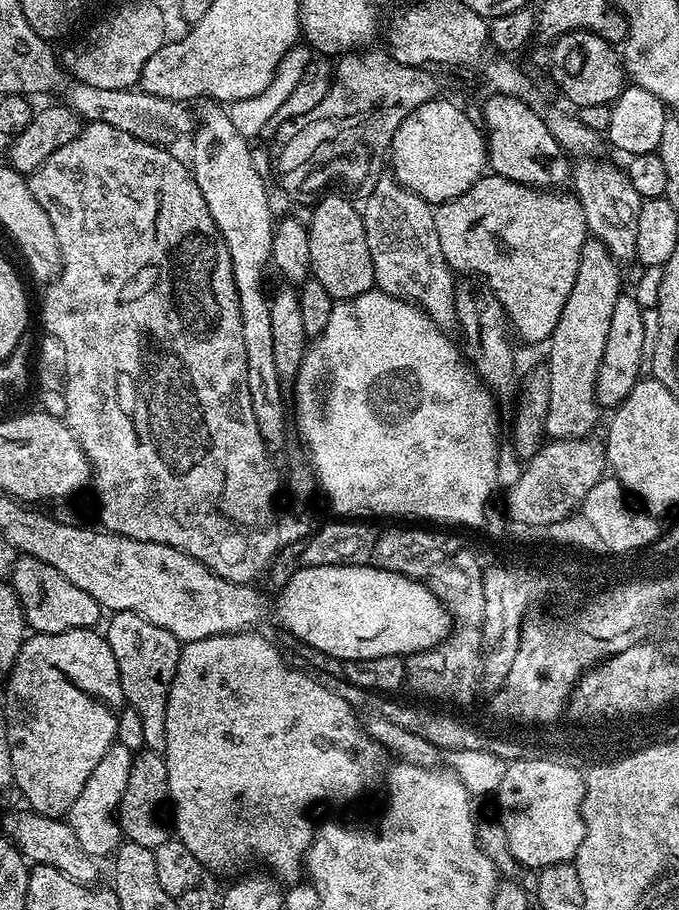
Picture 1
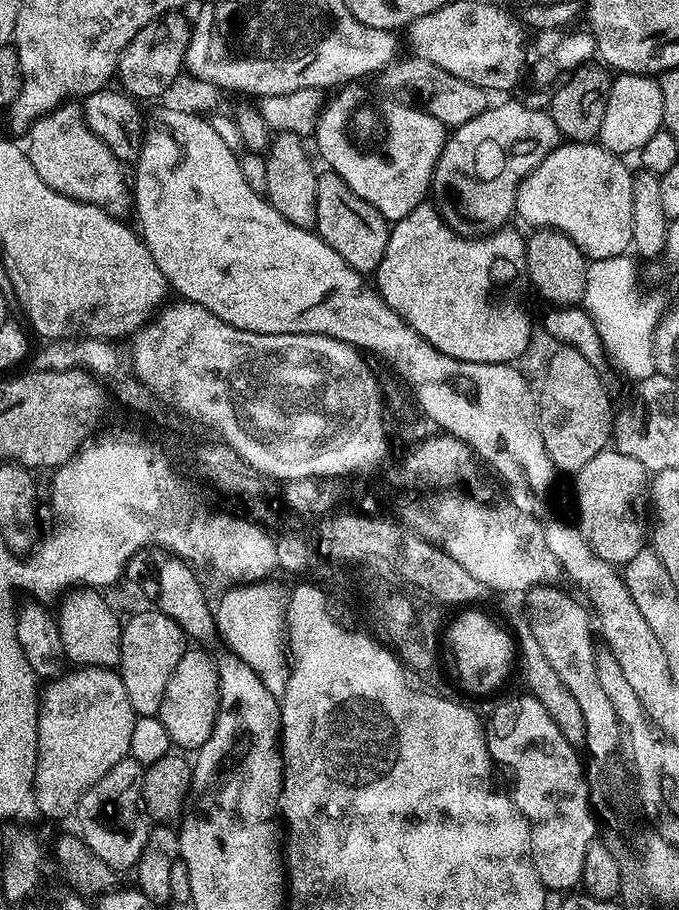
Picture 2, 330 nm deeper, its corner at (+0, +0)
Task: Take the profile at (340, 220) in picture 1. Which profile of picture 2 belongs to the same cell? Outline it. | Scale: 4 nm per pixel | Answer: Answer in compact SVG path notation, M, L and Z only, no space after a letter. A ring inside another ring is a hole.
M331 170L321 171L318 182L318 218L316 232L346 263L361 274L373 273L385 254L390 226L376 207L370 206Z

